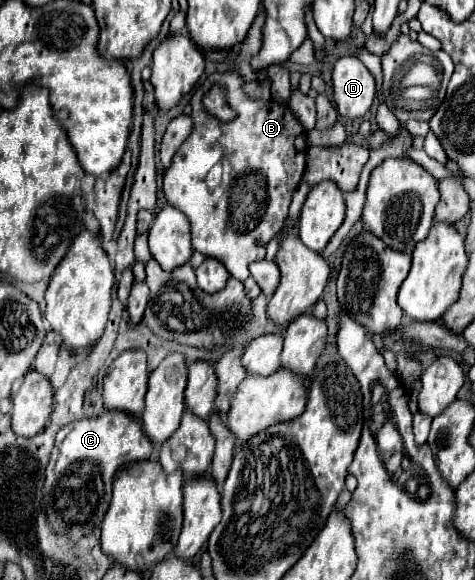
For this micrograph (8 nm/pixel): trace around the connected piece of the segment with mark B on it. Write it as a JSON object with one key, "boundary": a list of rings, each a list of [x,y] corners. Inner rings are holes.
{"boundary":[[[214,73],[206,79],[202,89],[196,89],[192,97],[194,131],[190,139],[174,155],[174,163],[164,173],[162,191],[168,205],[180,209],[190,221],[192,247],[206,257],[214,257],[224,263],[228,273],[240,281],[246,281],[252,261],[266,257],[266,243],[278,235],[288,215],[292,193],[302,181],[306,159],[306,131],[294,117],[288,105],[262,103],[242,93],[242,79],[236,73]],[[224,83],[226,101],[236,111],[232,121],[220,121],[210,115],[206,107],[196,107],[196,97],[208,91],[208,85]],[[220,143],[230,157],[226,163],[224,183],[218,189],[208,189],[206,181],[190,167],[192,145]],[[234,167],[234,169],[228,169]]]}

